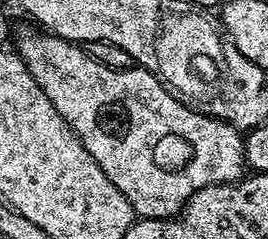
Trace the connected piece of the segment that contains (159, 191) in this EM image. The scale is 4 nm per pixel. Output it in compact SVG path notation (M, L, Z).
M30 27L24 28L19 35L17 32L18 58L24 61L36 85L44 89L44 97L52 101L56 113L60 113L60 117L68 121L70 128L82 140L84 149L88 149L92 161L100 165L104 177L108 177L108 181L112 181L112 185L116 185L116 189L124 193L135 216L143 219L173 219L185 207L192 193L213 183L234 183L243 178L247 165L244 135L239 128L211 115L193 111L143 67L129 65L130 67L122 67L117 71L116 68L93 59L86 52L89 50L85 46Z

